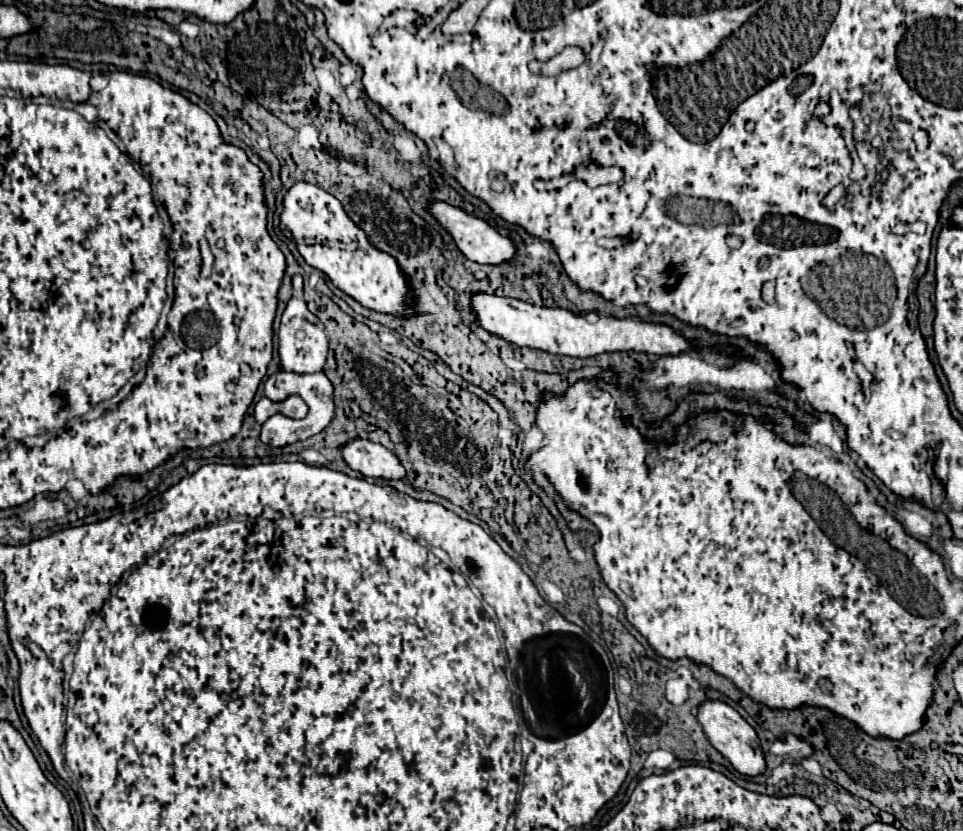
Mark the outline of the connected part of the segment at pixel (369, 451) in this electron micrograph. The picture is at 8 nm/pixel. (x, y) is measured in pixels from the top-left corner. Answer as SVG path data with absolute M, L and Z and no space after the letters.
M355 439L343 447L343 459L347 465L365 477L373 479L403 479L405 467L399 457L379 443L371 443L369 439Z

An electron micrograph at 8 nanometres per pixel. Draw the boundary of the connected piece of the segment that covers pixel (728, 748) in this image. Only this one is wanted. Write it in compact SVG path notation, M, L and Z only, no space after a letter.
M705 701L701 703L699 711L697 711L697 719L707 735L707 739L711 741L711 745L725 757L729 759L729 763L741 773L741 775L749 775L749 777L755 777L755 775L761 775L765 773L767 769L767 763L765 763L765 753L761 749L761 743L759 743L759 737L755 733L755 729L733 709L729 707L727 703L723 701Z

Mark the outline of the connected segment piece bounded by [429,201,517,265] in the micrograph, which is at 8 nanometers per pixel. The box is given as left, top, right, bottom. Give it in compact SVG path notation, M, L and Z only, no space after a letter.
M435 201L429 205L429 211L433 213L433 217L453 235L459 251L475 261L475 263L487 263L487 265L501 265L501 263L513 263L515 259L515 253L517 253L517 245L511 237L505 237L501 235L495 227L491 227L487 221L475 217L475 215L469 215L465 213L463 209L459 207L453 207L453 205L447 205L447 203L441 203L441 201Z

